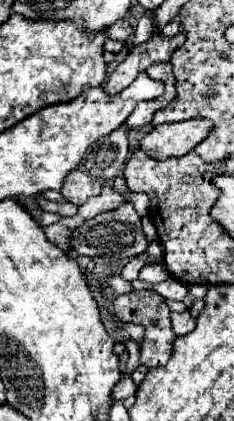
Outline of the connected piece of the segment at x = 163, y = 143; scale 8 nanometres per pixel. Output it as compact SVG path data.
M192 118L176 124L156 126L146 138L140 142L140 148L150 156L164 160L170 156L184 156L194 150L210 132L214 124L206 118Z

